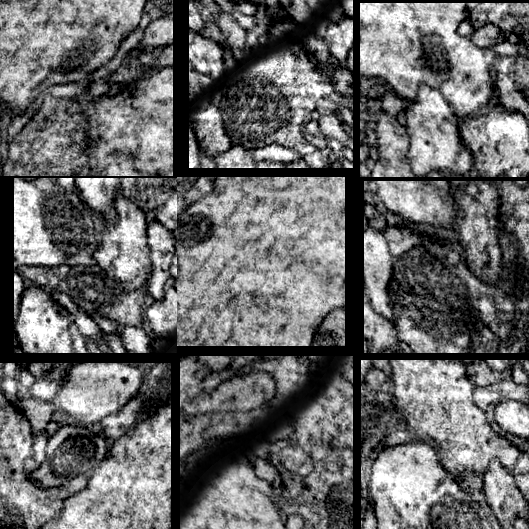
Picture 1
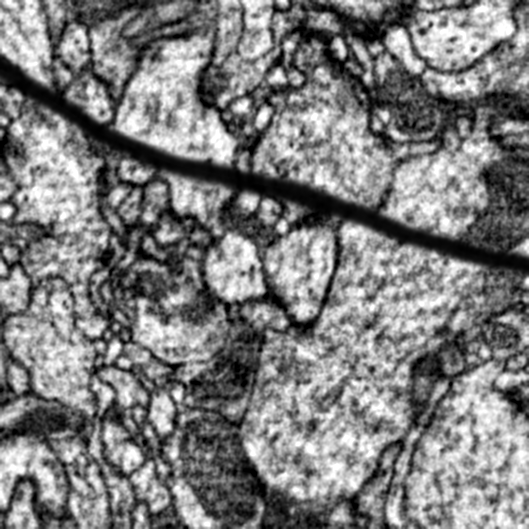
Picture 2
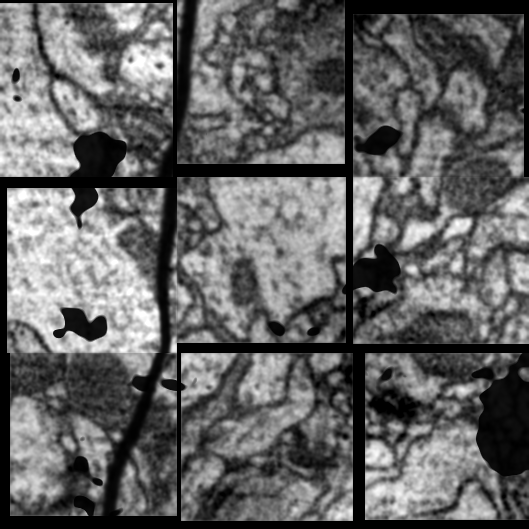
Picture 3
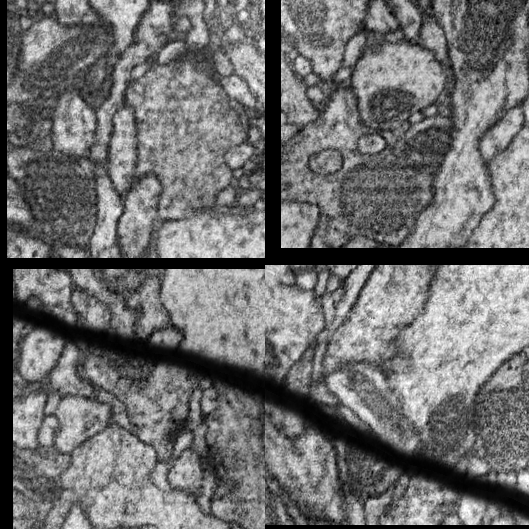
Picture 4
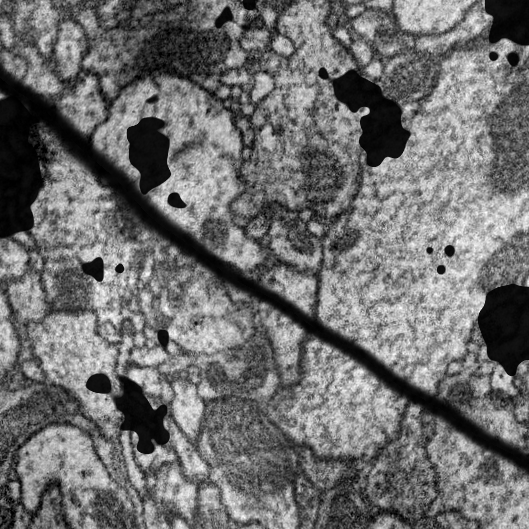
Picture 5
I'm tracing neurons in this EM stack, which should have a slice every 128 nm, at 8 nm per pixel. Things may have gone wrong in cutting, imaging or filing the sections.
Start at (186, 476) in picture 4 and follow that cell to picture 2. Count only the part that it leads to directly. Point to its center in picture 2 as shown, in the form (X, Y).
(130, 393)

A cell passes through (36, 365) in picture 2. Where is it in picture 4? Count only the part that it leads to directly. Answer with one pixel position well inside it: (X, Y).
(110, 475)

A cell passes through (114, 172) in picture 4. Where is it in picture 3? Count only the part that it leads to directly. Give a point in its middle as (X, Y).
(407, 105)

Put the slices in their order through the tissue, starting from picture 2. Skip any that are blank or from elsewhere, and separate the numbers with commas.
2, 5, 1, 3, 4

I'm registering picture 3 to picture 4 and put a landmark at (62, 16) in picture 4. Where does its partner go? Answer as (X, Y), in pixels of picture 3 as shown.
(482, 19)

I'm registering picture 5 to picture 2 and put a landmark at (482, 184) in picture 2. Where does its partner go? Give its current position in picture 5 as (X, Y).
(483, 134)

